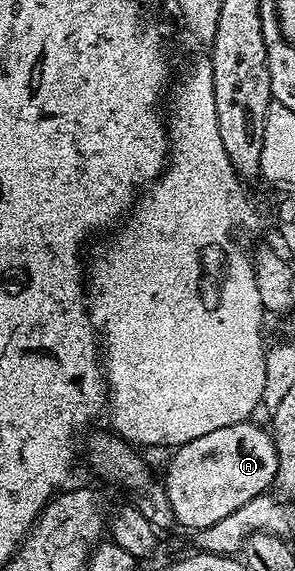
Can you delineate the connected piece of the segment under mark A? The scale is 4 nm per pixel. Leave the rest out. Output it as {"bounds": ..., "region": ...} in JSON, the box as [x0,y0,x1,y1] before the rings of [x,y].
{"bounds":[163,420,277,532],"region":[[[246,420],[239,424],[231,424],[227,428],[215,428],[215,432],[207,432],[207,436],[199,436],[195,440],[191,440],[187,444],[176,447],[172,451],[173,459],[169,462],[169,471],[165,474],[163,479],[163,485],[165,488],[165,495],[167,500],[171,502],[171,508],[175,516],[177,517],[177,526],[183,528],[186,526],[189,532],[207,528],[211,524],[215,524],[217,520],[223,519],[225,516],[231,515],[231,512],[235,512],[236,509],[242,508],[243,505],[247,504],[249,500],[260,496],[260,494],[266,493],[274,485],[277,476],[277,453],[275,452],[275,444],[273,443],[272,433],[268,429],[265,430],[261,426],[256,426],[256,421]]]}

